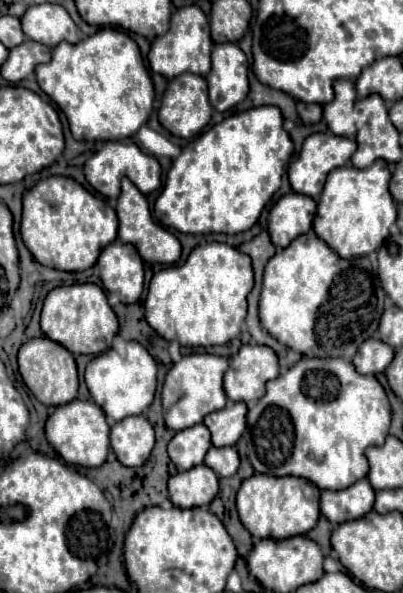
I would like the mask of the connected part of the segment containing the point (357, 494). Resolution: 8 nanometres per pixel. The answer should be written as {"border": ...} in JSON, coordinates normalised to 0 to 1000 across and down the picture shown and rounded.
{"border":[[[901,806],[856,826],[797,830],[797,867],[826,884],[851,884],[921,863],[926,843],[931,826],[921,823],[916,809]]]}

